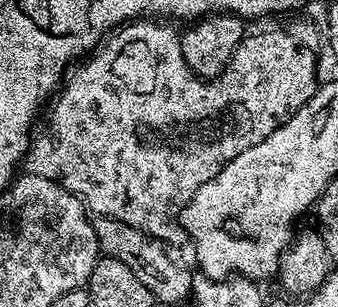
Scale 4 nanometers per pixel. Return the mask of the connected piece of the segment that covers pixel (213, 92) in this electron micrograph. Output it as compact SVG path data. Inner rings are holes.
M145 17L126 23L123 27L117 27L111 35L105 38L97 50L91 52L83 61L77 62L67 72L62 86L51 100L52 112L48 115L48 128L40 136L37 134L31 140L26 156L26 171L27 174L41 175L50 181L60 183L70 193L80 196L84 201L84 206L93 216L109 215L118 221L126 221L126 225L134 225L134 229L142 229L146 234L158 237L167 243L183 244L186 236L179 217L184 211L184 206L190 201L190 197L194 197L194 193L198 193L198 189L202 189L202 185L206 185L206 181L210 181L210 177L217 175L227 163L234 161L238 153L246 153L246 149L270 137L274 129L278 129L289 117L298 113L298 109L302 109L302 105L306 105L306 101L310 101L310 97L316 92L318 78L316 79L314 57L316 55L307 47L303 47L287 30L282 29L282 31L260 31L257 35L245 34L238 49L234 49L234 57L230 57L224 72L217 75L215 79L202 79L188 68L182 57L181 32L167 25L172 26L167 22Z

